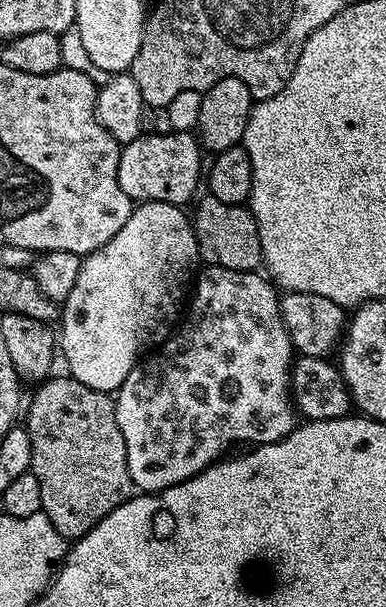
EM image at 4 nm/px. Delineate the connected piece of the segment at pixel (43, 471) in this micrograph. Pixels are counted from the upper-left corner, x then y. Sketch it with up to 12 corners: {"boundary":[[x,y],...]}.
{"boundary":[[52,375],[25,427],[74,542],[136,495],[114,399]]}

